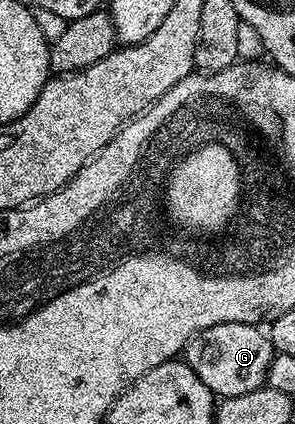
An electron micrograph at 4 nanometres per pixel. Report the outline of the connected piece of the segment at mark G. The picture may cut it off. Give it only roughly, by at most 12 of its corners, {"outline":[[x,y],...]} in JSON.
{"outline":[[216,323],[184,360],[221,399],[261,389],[275,352],[257,325]]}

